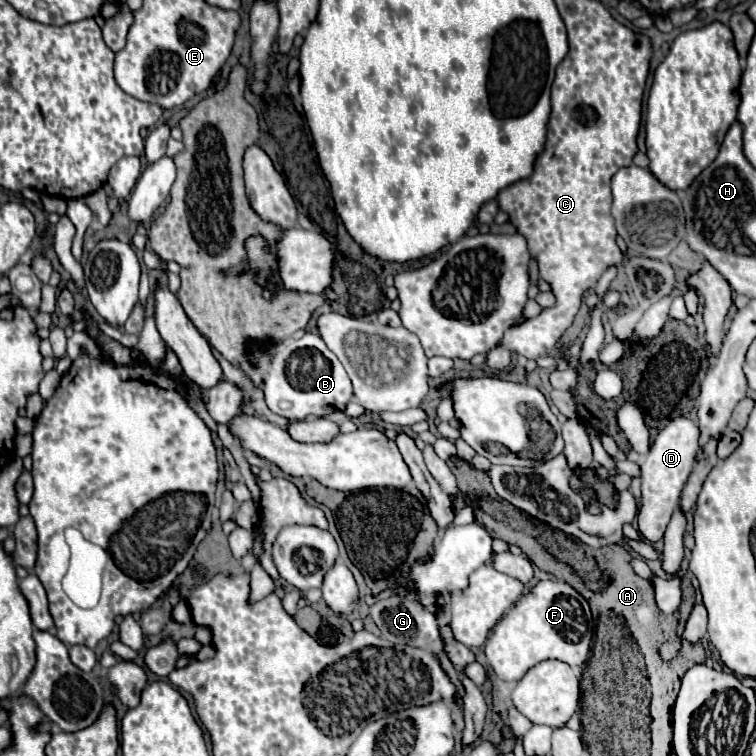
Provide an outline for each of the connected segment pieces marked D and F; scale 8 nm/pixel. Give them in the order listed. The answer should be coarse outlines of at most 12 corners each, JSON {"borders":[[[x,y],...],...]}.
{"borders":[[[676,417],[642,463],[638,531],[662,539],[696,465],[698,425]],[[540,581],[492,629],[502,681],[582,667],[594,623],[568,583]]]}

